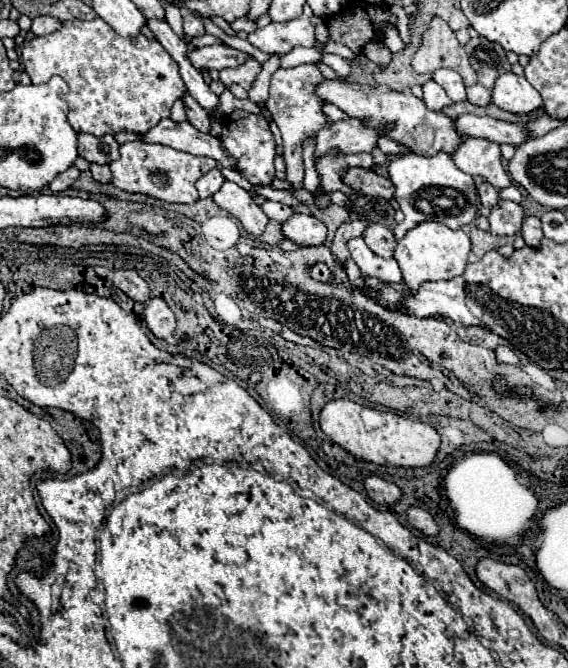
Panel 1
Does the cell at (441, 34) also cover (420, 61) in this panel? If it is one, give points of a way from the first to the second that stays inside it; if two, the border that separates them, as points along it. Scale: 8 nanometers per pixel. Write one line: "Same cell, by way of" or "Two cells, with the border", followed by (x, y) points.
Same cell, by way of (435, 48)

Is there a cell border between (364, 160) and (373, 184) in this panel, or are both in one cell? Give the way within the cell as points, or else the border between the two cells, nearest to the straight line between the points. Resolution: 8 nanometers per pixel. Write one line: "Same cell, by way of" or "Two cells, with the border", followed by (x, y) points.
Two cells, with the border (355, 192), (350, 187), (347, 187), (345, 183), (343, 183), (343, 171), (347, 167), (354, 166), (366, 167), (367, 169), (377, 170)

